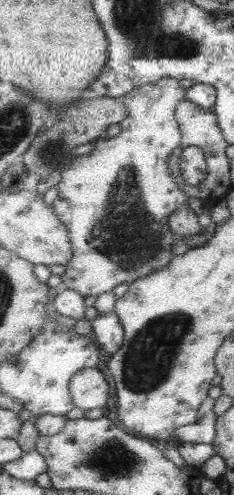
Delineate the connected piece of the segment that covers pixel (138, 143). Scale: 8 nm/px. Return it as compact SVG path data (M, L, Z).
M166 77L143 85L139 88L134 88L130 93L126 94L122 101L128 107L128 119L120 123L121 131L113 138L98 139L95 143L94 151L83 156L77 156L71 161L70 167L64 169L62 173L62 181L58 183L58 198L52 204L55 213L60 217L60 220L67 226L68 232L71 234L71 242L73 249L73 259L70 261L69 266L66 266L66 271L62 275L63 287L80 292L83 296L94 295L96 297L102 293L114 291L114 287L122 285L122 283L133 283L142 277L148 277L152 273L160 272L162 269L169 267L172 264L174 255L171 255L172 245L176 242L176 236L171 229L170 219L172 215L180 209L188 208L189 195L180 190L179 182L176 181L175 175L171 169L172 153L180 147L182 143L182 132L179 121L176 117L176 110L178 104L184 99L187 99L187 90L182 88L179 79L176 77Z

